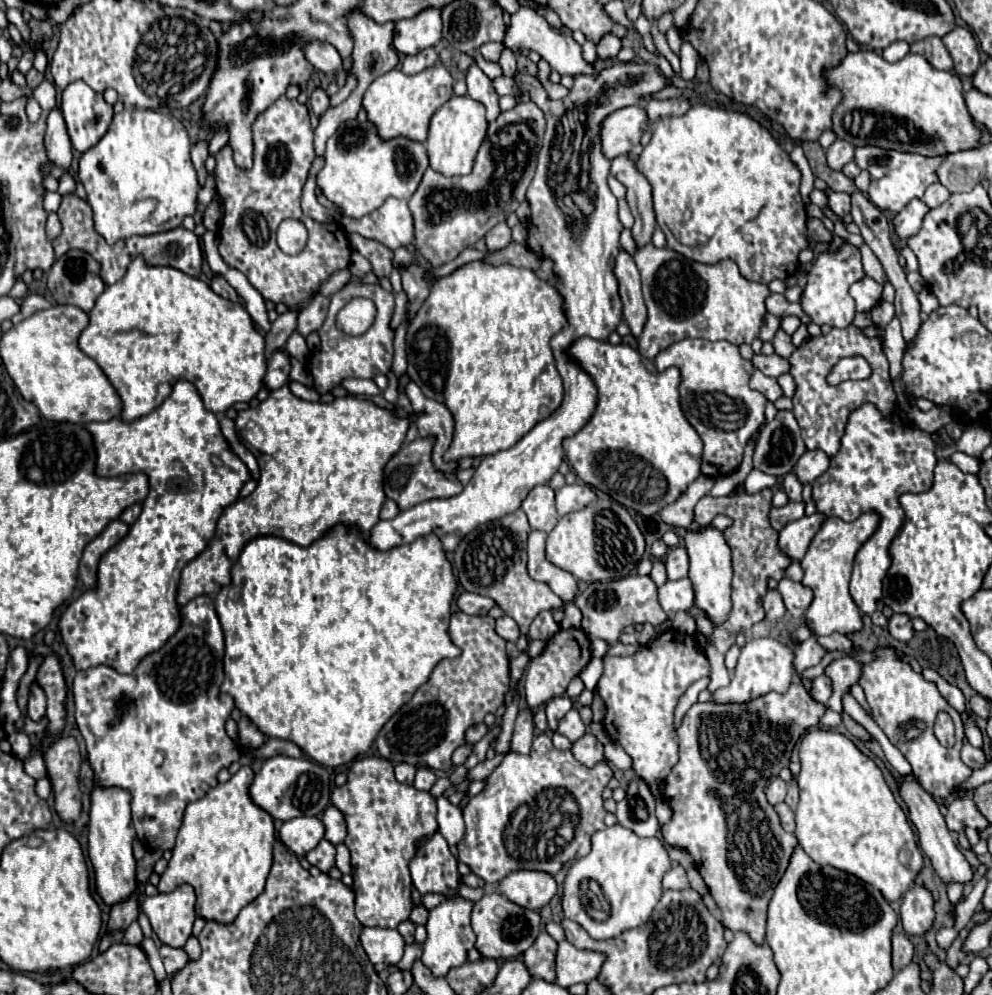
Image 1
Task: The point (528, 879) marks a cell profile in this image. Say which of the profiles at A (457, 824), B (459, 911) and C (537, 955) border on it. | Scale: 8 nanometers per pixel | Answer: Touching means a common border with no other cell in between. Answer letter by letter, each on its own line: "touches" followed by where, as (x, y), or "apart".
A: apart
B: apart
C: apart

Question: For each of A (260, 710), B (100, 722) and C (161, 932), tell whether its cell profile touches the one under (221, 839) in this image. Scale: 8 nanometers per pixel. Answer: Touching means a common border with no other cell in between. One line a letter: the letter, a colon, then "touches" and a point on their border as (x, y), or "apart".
A: apart
B: touches (185, 809)
C: touches (194, 893)

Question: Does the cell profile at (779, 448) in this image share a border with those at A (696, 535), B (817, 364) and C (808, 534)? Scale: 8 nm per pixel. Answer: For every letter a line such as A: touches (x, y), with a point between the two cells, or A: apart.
A: apart
B: touches (800, 430)
C: apart

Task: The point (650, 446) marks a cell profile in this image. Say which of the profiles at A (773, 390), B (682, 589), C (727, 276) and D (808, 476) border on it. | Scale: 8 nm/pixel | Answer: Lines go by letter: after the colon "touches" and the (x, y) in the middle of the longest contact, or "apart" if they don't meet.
A: apart
B: apart
C: touches (641, 354)
D: apart

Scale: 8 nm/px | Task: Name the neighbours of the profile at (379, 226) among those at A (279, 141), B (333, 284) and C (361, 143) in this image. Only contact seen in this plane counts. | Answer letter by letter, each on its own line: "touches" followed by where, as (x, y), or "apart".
A: touches (343, 227)
B: apart
C: touches (375, 209)

